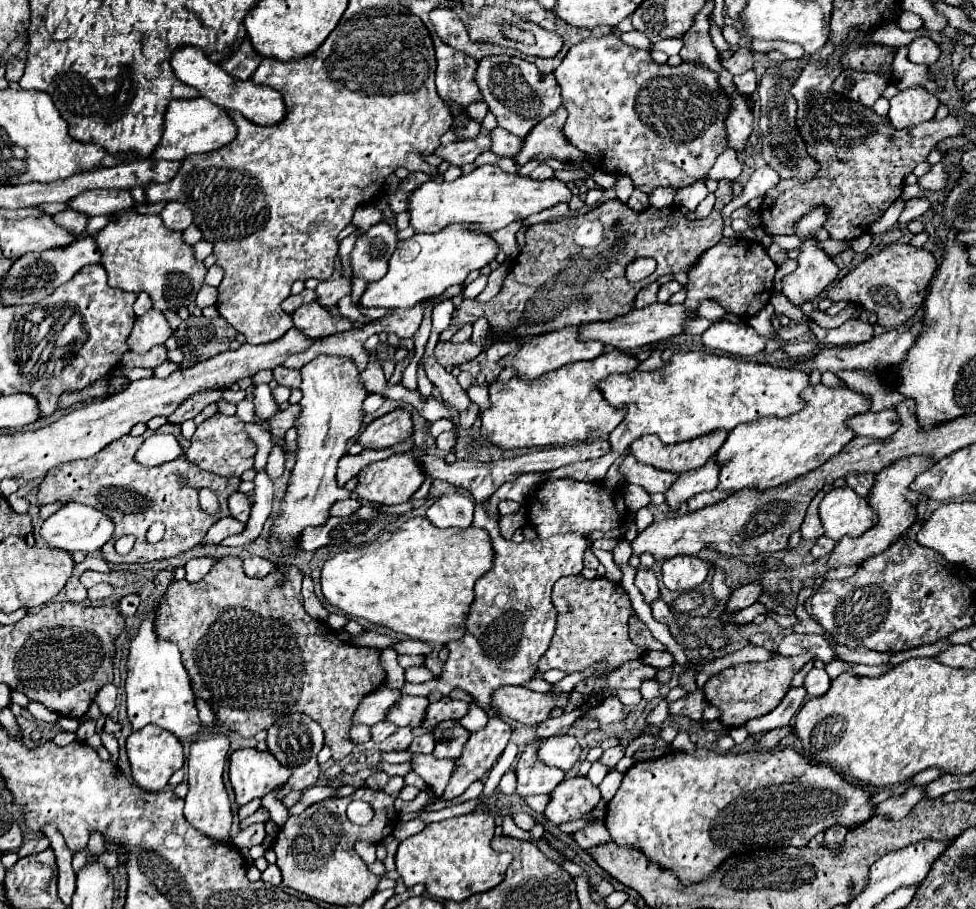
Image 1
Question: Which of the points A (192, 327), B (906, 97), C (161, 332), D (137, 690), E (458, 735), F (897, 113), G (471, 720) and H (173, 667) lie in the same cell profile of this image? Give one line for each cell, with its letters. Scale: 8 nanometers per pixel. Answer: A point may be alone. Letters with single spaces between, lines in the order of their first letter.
A
B F
C
D H
E
G

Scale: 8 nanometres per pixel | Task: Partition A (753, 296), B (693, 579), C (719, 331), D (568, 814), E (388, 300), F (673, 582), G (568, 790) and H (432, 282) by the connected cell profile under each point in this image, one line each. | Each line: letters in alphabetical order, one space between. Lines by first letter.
A
B F
C
D G
E H

